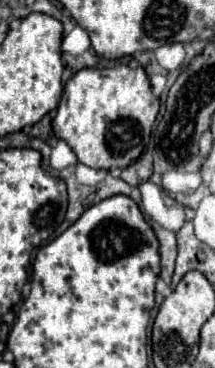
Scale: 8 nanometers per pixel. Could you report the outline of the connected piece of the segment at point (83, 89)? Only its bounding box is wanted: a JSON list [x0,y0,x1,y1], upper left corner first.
[52,64,160,170]

